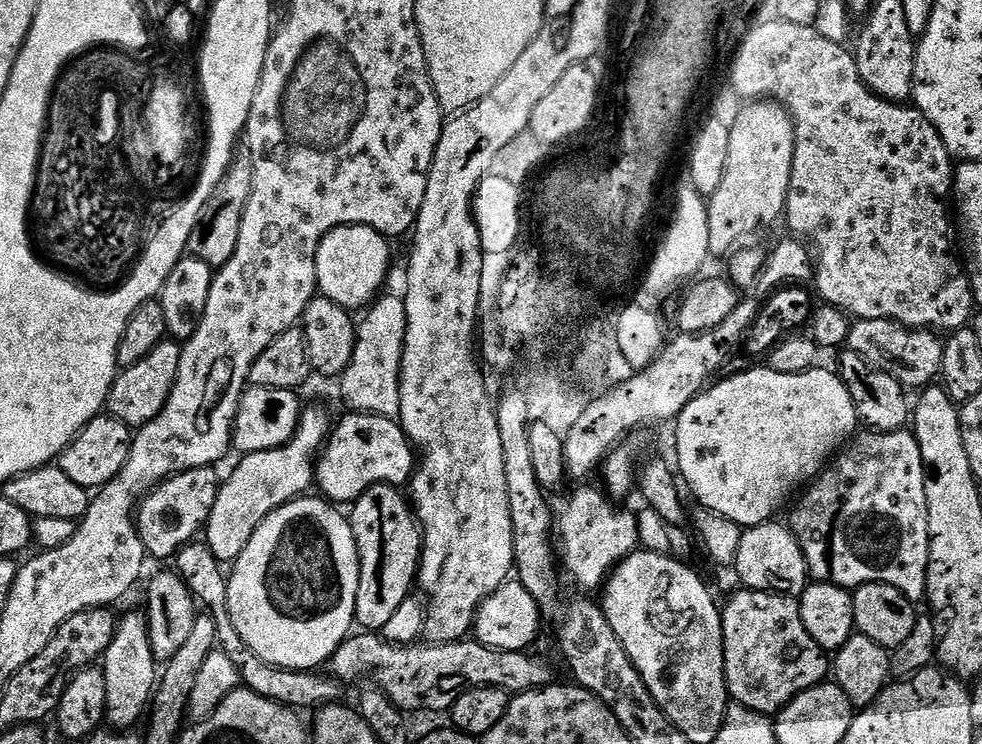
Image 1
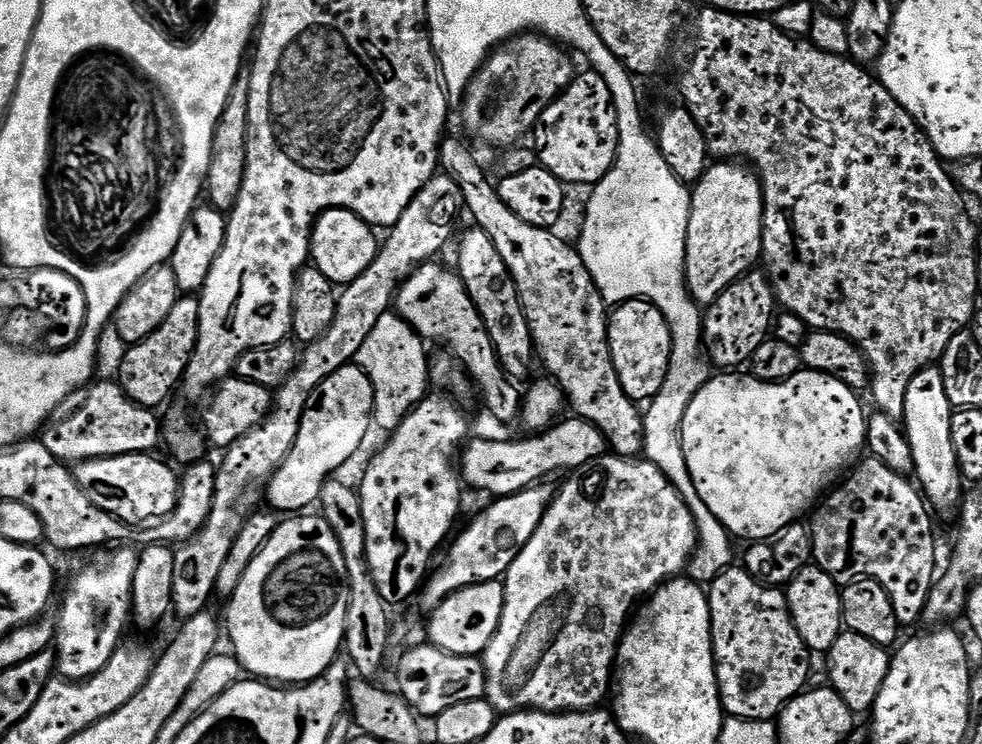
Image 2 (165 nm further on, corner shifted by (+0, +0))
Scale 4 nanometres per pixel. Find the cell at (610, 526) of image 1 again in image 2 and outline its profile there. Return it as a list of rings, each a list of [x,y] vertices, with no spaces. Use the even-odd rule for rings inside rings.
[[[615,454],[599,456],[586,466],[575,469],[564,485],[559,485],[552,505],[546,510],[542,522],[538,522],[538,530],[534,530],[534,538],[522,546],[518,558],[510,562],[510,570],[502,578],[504,585],[504,605],[502,616],[498,622],[496,633],[486,646],[482,654],[484,673],[486,674],[486,690],[484,696],[497,713],[510,712],[590,712],[605,703],[610,692],[610,685],[614,680],[614,665],[616,651],[620,645],[620,637],[633,615],[634,609],[645,598],[652,595],[660,585],[667,580],[677,579],[687,569],[688,562],[697,545],[696,520],[687,506],[687,502],[680,497],[676,487],[667,480],[666,474],[645,458],[629,458]]]

